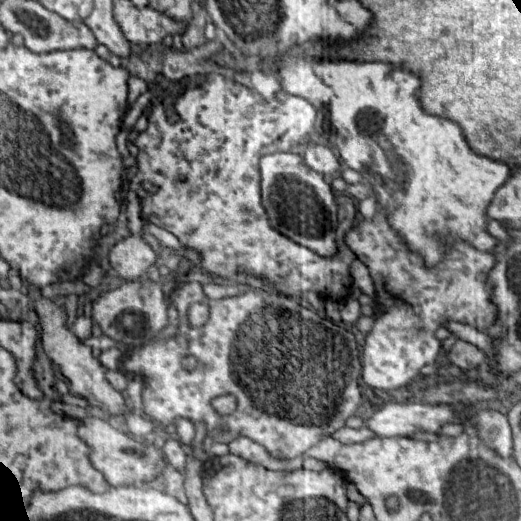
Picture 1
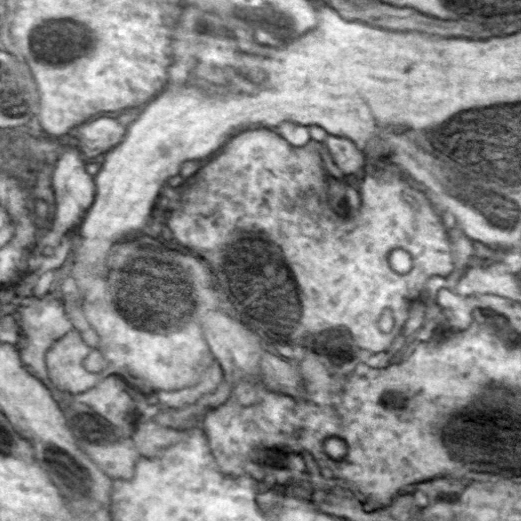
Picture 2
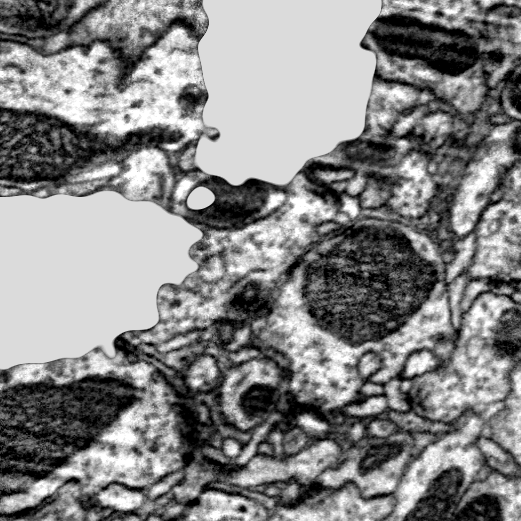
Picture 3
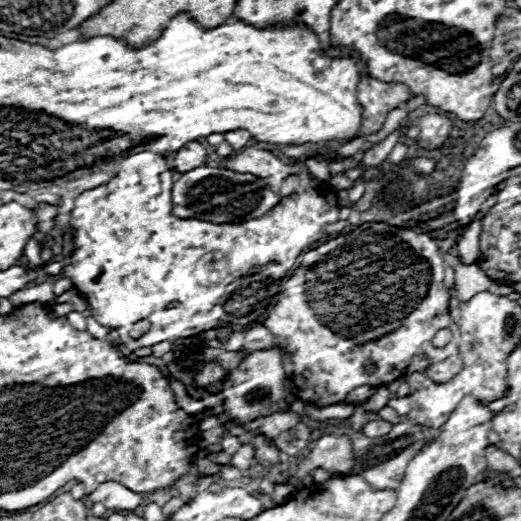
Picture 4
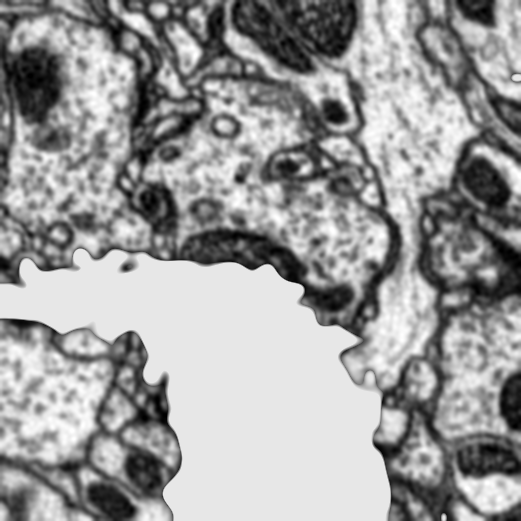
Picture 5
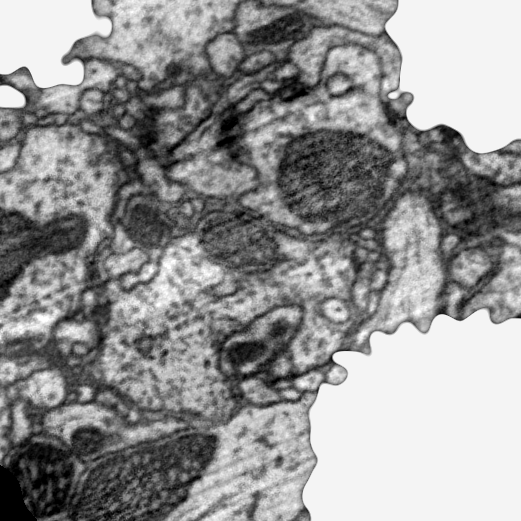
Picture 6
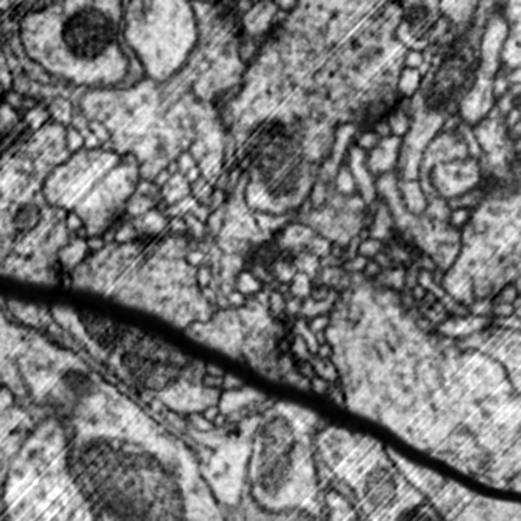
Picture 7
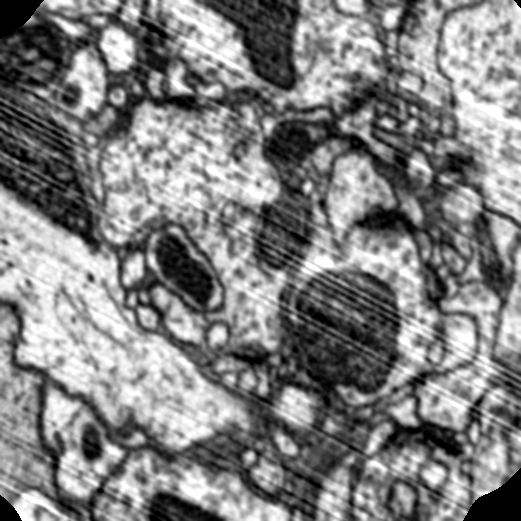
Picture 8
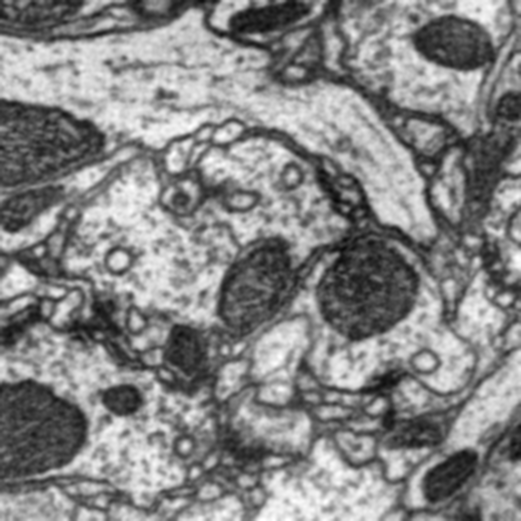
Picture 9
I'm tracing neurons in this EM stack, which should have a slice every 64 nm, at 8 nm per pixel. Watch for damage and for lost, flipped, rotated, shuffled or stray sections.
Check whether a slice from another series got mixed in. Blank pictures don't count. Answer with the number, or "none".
7

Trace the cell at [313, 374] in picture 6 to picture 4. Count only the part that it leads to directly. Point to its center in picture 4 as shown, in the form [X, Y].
[237, 139]

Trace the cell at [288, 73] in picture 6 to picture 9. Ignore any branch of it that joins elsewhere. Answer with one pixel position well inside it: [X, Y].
[380, 406]

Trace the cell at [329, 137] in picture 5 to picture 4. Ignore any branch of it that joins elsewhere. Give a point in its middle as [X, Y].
[193, 155]

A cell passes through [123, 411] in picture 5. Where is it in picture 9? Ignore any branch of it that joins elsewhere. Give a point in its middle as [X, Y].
[360, 448]

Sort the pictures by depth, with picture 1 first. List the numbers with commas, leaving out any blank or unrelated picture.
1, 3, 4, 8, 6, 9, 2, 5

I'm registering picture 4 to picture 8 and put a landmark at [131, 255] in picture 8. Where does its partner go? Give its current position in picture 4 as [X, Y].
[174, 163]

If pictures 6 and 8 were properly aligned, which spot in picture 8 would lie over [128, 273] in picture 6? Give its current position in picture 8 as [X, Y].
[240, 129]

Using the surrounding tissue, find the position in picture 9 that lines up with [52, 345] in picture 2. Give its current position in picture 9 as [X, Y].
[468, 345]

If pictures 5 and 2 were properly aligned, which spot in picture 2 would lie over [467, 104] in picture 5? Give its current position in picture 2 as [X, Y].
[361, 21]

